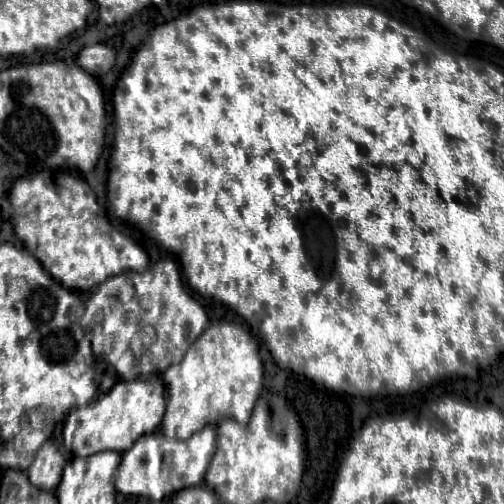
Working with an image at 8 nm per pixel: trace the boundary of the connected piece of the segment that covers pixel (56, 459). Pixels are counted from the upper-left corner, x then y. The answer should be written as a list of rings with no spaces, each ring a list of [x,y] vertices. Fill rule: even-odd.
[[[46,441],[38,449],[38,453],[36,453],[36,457],[28,469],[30,483],[38,489],[54,491],[60,483],[60,475],[64,471],[64,465],[66,465],[66,459],[58,451],[58,447],[54,443]]]

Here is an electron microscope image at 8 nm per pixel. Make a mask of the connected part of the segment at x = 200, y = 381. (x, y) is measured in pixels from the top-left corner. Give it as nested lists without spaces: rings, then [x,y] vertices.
[[[214,323],[210,325],[188,349],[186,357],[164,371],[166,383],[166,413],[162,433],[168,439],[188,439],[208,423],[218,419],[234,419],[242,425],[248,423],[252,407],[262,391],[262,361],[258,341],[246,325],[240,323]]]

